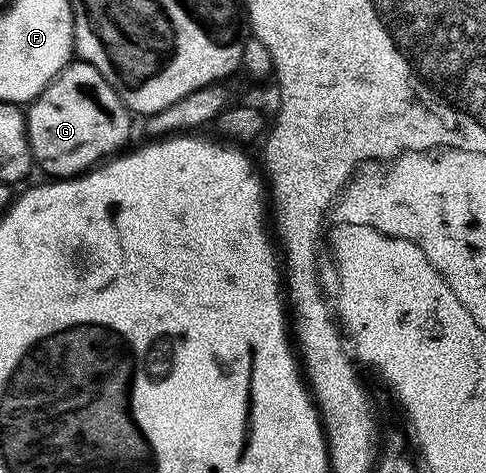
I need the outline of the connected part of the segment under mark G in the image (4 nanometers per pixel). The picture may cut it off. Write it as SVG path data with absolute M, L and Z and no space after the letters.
M70 61L25 111L25 128L34 164L49 174L46 176L58 179L83 175L118 154L126 146L133 122L134 116L107 77L95 65L80 61Z

